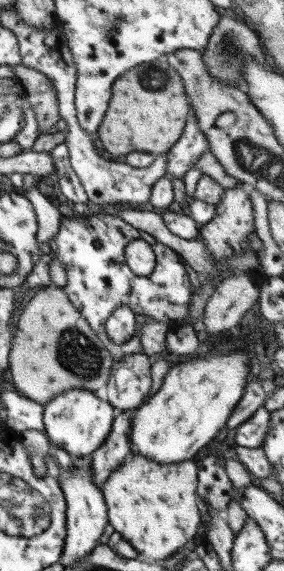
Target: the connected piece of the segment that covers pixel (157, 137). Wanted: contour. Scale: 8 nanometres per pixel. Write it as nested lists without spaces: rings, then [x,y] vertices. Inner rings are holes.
[[[166,60],[143,62],[122,73],[113,82],[111,94],[97,136],[112,157],[133,152],[166,153],[182,134],[187,121],[188,98],[181,78]]]

